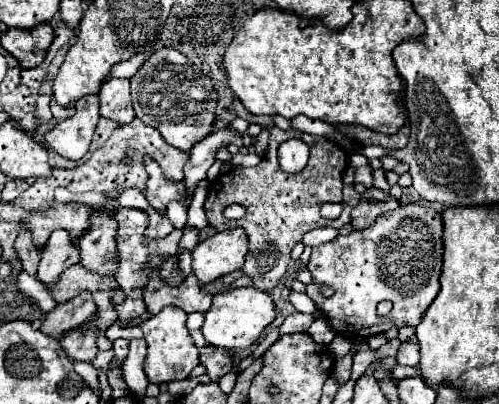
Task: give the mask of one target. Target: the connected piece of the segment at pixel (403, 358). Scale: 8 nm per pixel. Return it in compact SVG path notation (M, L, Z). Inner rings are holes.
M401 343L395 359L397 359L399 365L417 367L419 365L419 345L417 343Z

